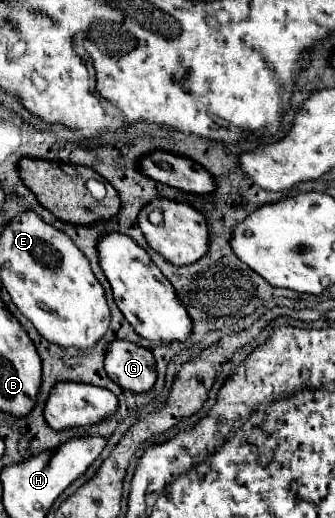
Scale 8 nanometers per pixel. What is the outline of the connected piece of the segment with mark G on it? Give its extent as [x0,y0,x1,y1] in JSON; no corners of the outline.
[104,341,156,393]

